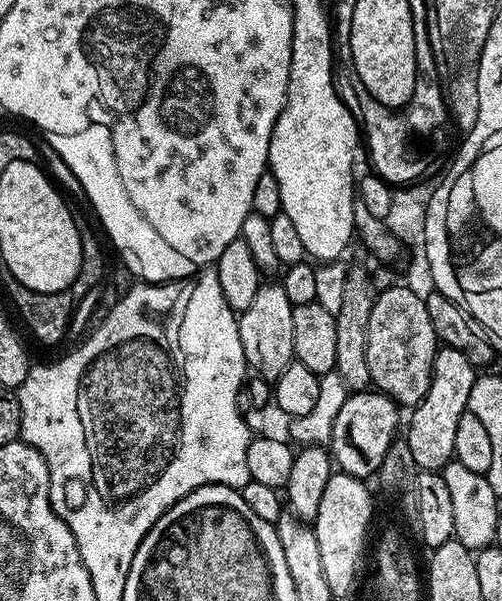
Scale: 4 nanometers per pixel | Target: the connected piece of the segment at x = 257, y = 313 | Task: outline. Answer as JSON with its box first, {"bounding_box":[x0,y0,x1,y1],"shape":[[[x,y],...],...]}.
{"bounding_box":[237,281,295,381],"shape":[[[265,281],[262,282],[259,293],[255,293],[251,305],[247,305],[247,309],[237,315],[239,341],[243,341],[243,357],[254,376],[275,381],[279,373],[283,373],[283,369],[294,362],[295,329],[291,325],[293,308],[293,303],[287,301],[287,293],[283,293],[280,282]]]}

